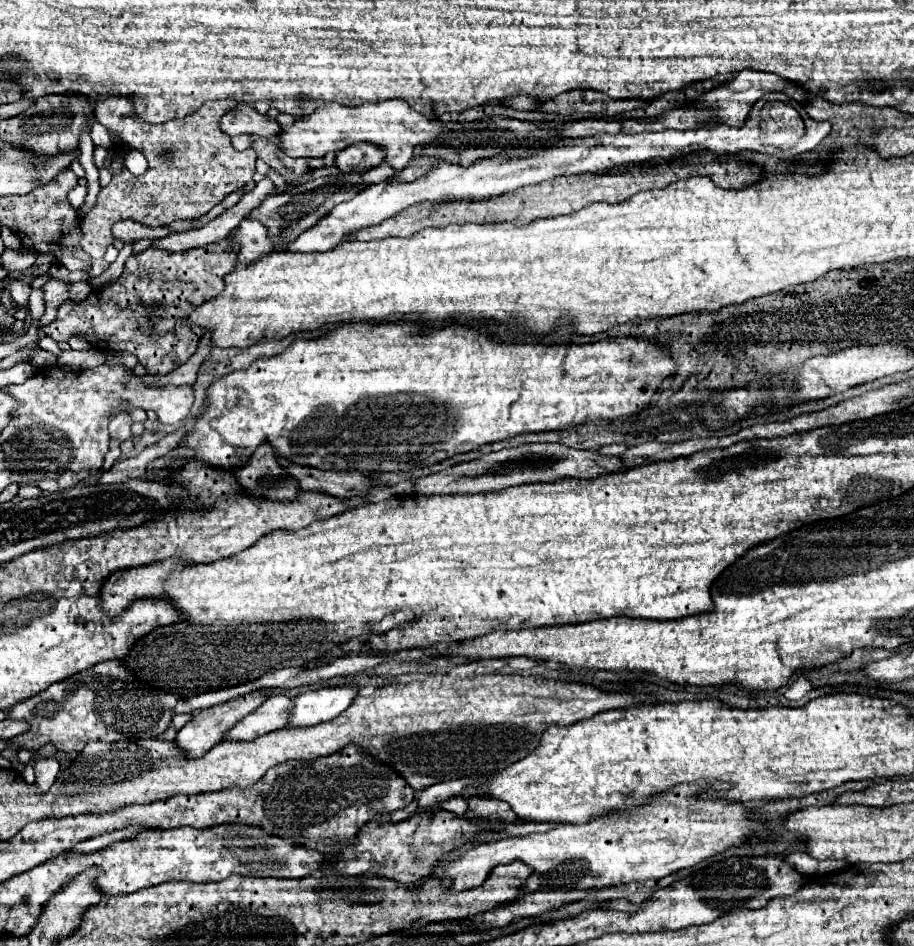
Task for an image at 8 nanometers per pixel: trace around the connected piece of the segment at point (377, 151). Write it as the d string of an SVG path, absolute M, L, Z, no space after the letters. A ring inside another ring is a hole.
M356 143L356 145L350 145L348 149L338 153L336 167L342 173L350 173L350 171L364 173L364 171L368 171L372 167L378 167L384 159L386 159L386 153L378 145Z

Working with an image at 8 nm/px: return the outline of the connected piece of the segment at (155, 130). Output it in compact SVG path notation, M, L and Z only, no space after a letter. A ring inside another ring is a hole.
M108 97L108 101L102 101L100 105L94 105L94 117L96 121L100 121L108 131L112 131L122 143L124 147L132 147L138 149L150 163L148 171L142 177L134 177L126 167L122 169L120 175L112 177L110 185L100 189L98 193L98 203L94 205L92 211L88 211L82 217L80 229L82 229L82 241L80 247L92 257L92 259L102 259L106 253L106 247L112 245L114 237L112 237L112 225L116 221L122 219L132 219L136 223L142 225L150 225L150 227L160 227L160 225L170 225L172 221L180 221L180 219L200 219L202 215L206 215L214 205L218 205L226 195L230 195L232 191L242 189L246 183L252 181L254 175L254 165L256 165L256 151L254 149L246 149L246 151L236 151L230 143L230 135L220 131L220 117L230 111L236 105L236 101L226 99L226 101L208 101L204 103L196 113L184 117L184 119L172 119L168 123L162 125L152 125L146 121L140 121L140 117L136 117L132 105L128 105L128 101L124 101L122 97ZM164 151L172 153L172 159L166 161L162 157Z

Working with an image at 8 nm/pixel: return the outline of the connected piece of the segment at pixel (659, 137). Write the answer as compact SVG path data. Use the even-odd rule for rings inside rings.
M754 109L756 117L748 117L746 125L740 129L718 125L716 129L692 129L692 131L676 131L666 129L662 133L640 133L640 135L624 135L624 133L598 133L590 137L578 137L574 139L574 147L560 147L560 149L548 149L538 151L528 157L510 157L508 153L496 153L492 157L484 157L474 161L472 165L452 165L452 163L440 163L432 171L424 173L414 183L396 183L394 179L382 181L378 185L366 187L360 191L354 199L336 205L326 217L322 217L312 229L304 231L296 241L286 243L286 251L328 251L334 249L344 241L346 235L368 227L378 225L384 219L396 215L398 211L422 203L422 201L436 201L440 197L468 197L468 199L480 199L480 197L492 197L500 193L508 193L512 189L540 183L544 179L552 179L556 175L574 175L574 173L596 173L606 171L616 165L632 165L632 163L644 163L648 159L668 159L678 155L688 155L688 147L696 151L712 151L718 155L724 153L740 153L740 151L758 151L768 153L768 145L764 145L764 137L760 137L760 117L758 109Z

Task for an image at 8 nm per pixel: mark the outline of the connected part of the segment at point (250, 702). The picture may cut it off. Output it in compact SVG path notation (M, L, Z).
M254 691L234 701L226 701L208 709L198 711L190 723L186 723L176 735L176 745L184 749L188 757L200 757L204 751L220 743L224 733L228 733L238 721L254 713L266 701L264 691Z

